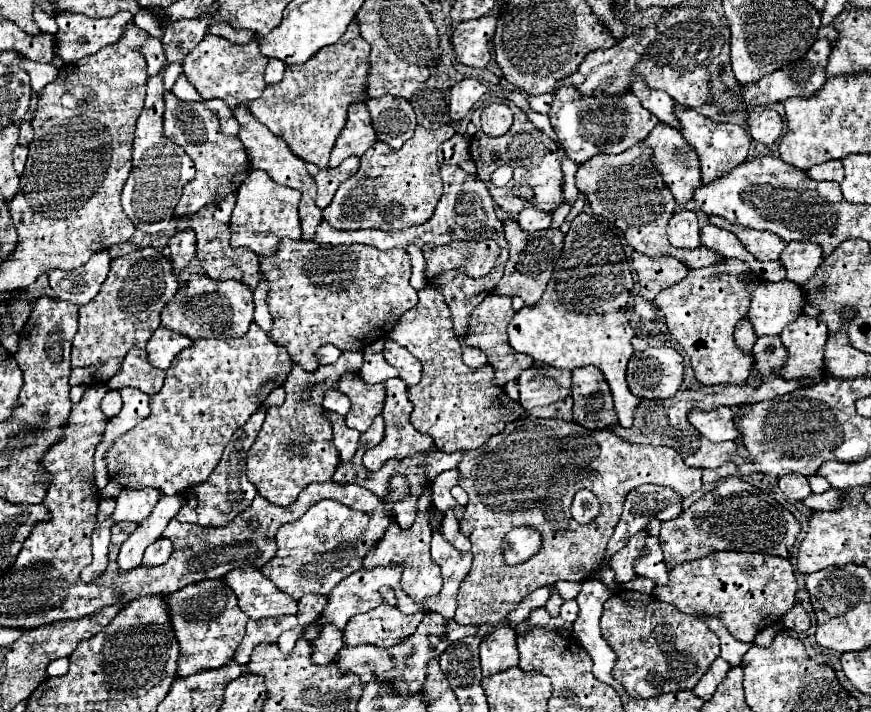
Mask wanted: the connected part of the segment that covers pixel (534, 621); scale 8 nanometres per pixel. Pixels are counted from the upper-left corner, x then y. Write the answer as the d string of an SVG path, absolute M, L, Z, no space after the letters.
M538 607L536 611L532 611L532 615L530 615L520 627L516 627L516 631L518 631L520 635L524 635L524 631L528 631L530 627L546 627L548 621L550 621L548 611L546 611L544 607Z

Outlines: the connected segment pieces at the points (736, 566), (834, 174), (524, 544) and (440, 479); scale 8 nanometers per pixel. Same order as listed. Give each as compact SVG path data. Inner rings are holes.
M716 551L714 555L704 555L704 559L694 559L692 563L680 563L670 571L670 583L666 587L654 587L654 595L662 601L676 605L682 613L710 613L722 619L726 629L744 643L750 643L762 629L776 623L794 603L796 577L792 565L784 557L764 555L764 553L734 553Z
M826 161L826 163L820 163L812 169L806 171L808 177L816 179L816 181L842 181L842 161Z
M519 527L510 531L510 535L502 541L502 557L506 565L520 565L538 553L542 539L534 529Z
M450 469L440 473L434 483L432 483L432 499L434 499L434 507L444 513L448 509L452 509L456 505L456 499L450 495L450 489L458 483L458 471Z

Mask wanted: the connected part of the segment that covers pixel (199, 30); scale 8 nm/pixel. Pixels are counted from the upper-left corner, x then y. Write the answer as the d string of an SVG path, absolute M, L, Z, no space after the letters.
M214 3L214 7L210 7L204 15L200 15L196 19L180 19L180 21L168 19L168 15L162 7L150 9L152 15L156 15L156 21L160 25L164 25L164 35L160 41L162 41L164 53L166 53L166 63L184 61L184 57L192 51L192 47L196 47L196 43L202 41L212 15L216 13L216 7L218 7L218 3Z

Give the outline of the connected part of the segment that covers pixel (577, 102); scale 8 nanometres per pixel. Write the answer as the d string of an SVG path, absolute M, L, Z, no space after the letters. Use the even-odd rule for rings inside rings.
M568 87L554 93L548 117L566 155L576 163L584 163L598 153L622 153L644 139L644 135L648 135L658 123L658 119L646 111L632 93L614 97L582 97Z

